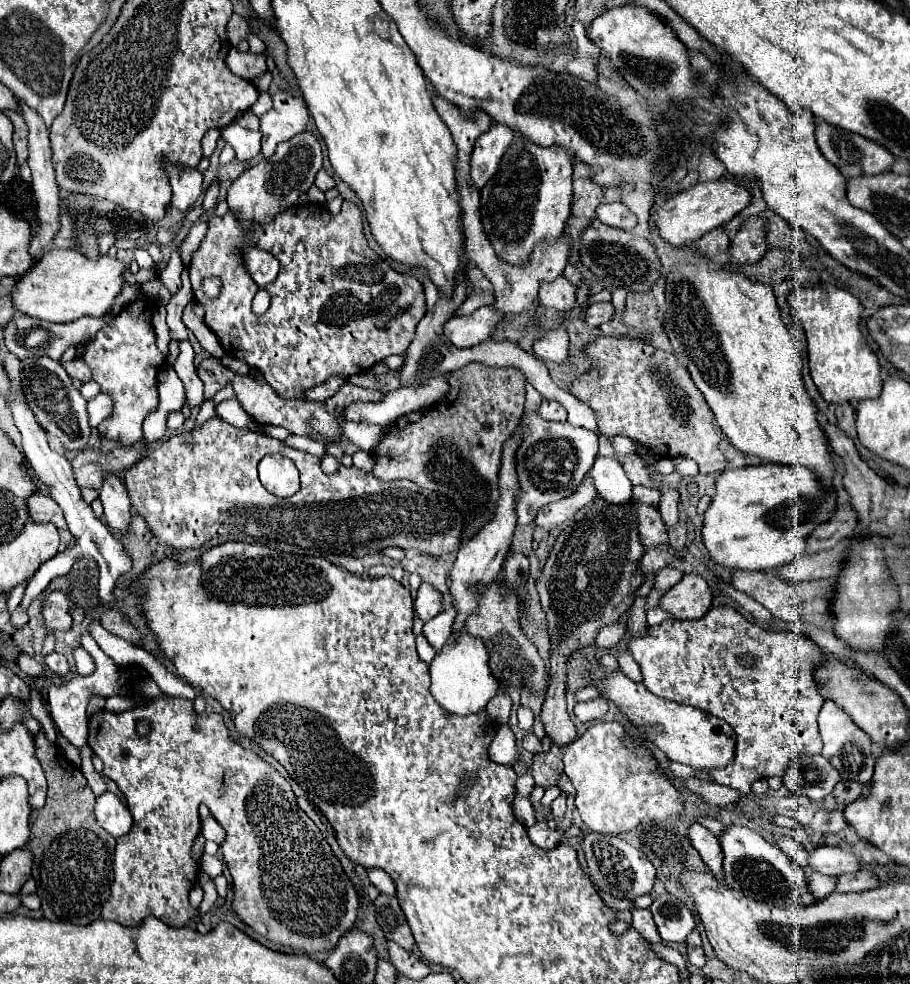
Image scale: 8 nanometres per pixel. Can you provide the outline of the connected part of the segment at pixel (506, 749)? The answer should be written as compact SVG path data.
M502 725L492 739L488 747L488 757L496 765L512 765L518 761L518 749L516 749L516 739L514 733L510 731L508 725Z

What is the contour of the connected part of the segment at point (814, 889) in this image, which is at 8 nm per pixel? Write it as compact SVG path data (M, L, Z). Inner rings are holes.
M814 875L814 877L808 877L808 889L810 893L818 899L824 899L828 897L832 891L834 891L834 885L836 885L836 877L820 877L820 875Z

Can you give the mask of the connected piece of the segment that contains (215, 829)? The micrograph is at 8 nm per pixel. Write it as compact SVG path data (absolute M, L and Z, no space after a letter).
M208 817L206 821L202 821L202 835L206 839L212 839L212 841L224 841L224 829L220 829L218 821L214 817Z

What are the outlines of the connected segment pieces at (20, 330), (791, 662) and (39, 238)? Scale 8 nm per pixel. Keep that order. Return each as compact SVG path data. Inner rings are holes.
M16 315L10 323L6 323L4 327L4 345L10 353L14 353L18 359L26 359L26 357L38 357L38 355L48 355L56 361L60 361L60 355L74 345L80 343L88 343L92 341L92 337L106 325L104 317L100 319L92 319L92 317L82 317L80 321L74 323L66 323L66 325L58 325L58 323L48 323L48 321L40 321L40 319L32 319L28 315Z
M716 607L696 621L668 619L648 629L644 637L632 637L626 643L626 649L642 669L642 683L654 695L706 711L708 715L724 719L734 729L736 755L730 765L720 769L706 769L714 783L738 789L740 793L748 795L750 785L756 779L784 777L798 753L818 755L822 751L816 717L824 705L824 697L818 693L818 679L814 673L816 665L824 661L824 653L804 635L762 629L752 625L732 607ZM744 657L750 657L752 663L746 665L742 661Z
M20 101L20 109L22 109L22 115L24 115L24 121L30 129L30 135L28 135L28 143L30 143L30 157L28 157L28 167L32 169L32 187L34 187L34 197L36 197L36 217L38 217L38 229L30 241L30 255L34 257L34 261L38 263L42 259L42 255L46 253L48 245L54 241L58 229L60 229L60 197L58 197L58 183L56 183L56 171L54 171L54 165L52 165L52 147L50 147L50 137L48 137L48 129L44 125L44 121L40 121L38 113L34 109L28 109L28 105L22 105Z

